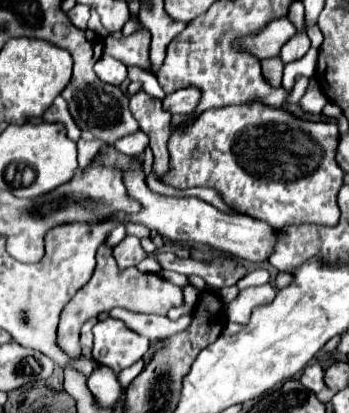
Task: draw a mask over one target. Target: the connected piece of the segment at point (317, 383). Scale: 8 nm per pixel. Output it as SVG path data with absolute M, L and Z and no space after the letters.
M313 362L313 364L309 364L305 370L303 370L303 374L301 374L301 384L305 386L305 388L309 388L311 392L315 392L315 394L319 394L323 388L325 388L325 382L323 382L323 366L319 364L319 362Z

